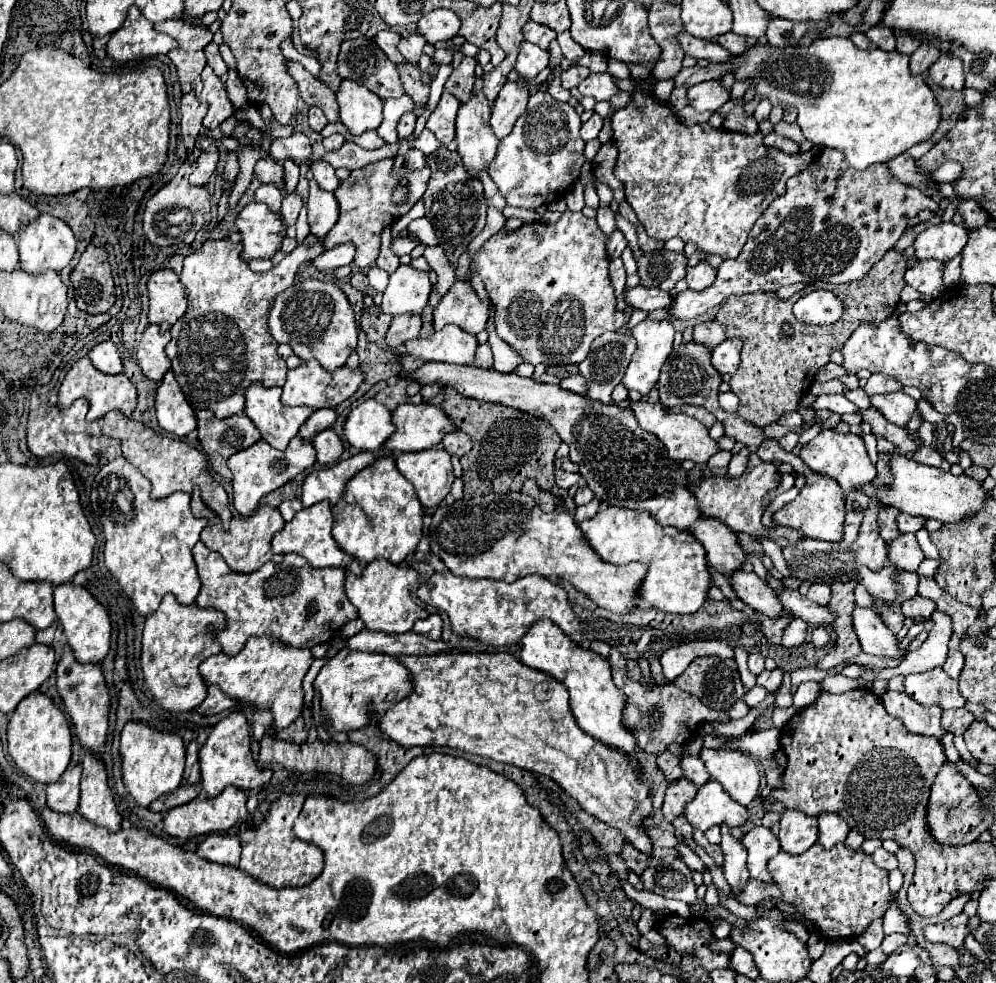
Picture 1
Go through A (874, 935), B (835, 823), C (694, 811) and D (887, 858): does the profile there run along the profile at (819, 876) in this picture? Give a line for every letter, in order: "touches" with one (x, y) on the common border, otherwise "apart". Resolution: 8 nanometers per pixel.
A: touches (867, 927)
B: touches (831, 847)
C: apart
D: touches (876, 864)

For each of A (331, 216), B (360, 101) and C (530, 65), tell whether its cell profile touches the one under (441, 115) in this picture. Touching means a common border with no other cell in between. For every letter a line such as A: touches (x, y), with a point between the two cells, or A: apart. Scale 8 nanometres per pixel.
A: apart
B: apart
C: apart

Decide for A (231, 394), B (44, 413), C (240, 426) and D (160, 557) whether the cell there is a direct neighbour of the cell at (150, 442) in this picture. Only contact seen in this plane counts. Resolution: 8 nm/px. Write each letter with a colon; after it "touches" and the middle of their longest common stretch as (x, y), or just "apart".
A: apart
B: touches (103, 433)
C: touches (204, 453)
D: touches (170, 494)

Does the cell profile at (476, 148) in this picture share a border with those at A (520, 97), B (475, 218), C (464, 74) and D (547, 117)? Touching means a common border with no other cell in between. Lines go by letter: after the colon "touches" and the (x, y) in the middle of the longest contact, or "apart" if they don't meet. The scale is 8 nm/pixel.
A: touches (490, 124)
B: touches (464, 166)
C: touches (468, 100)
D: touches (495, 157)

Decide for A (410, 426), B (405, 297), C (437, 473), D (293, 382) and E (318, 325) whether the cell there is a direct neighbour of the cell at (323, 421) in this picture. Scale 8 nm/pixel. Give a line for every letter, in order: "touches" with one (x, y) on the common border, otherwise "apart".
A: apart
B: apart
C: apart
D: touches (323, 407)
E: apart

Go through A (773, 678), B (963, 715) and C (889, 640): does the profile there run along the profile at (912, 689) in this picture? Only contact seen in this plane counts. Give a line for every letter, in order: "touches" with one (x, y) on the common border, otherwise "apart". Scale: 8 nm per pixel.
A: apart
B: touches (952, 708)
C: apart

